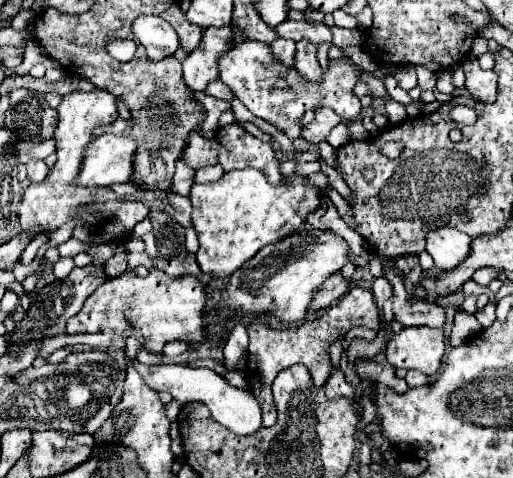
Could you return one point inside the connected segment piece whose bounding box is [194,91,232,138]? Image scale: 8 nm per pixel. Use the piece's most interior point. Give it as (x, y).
(214, 107)

